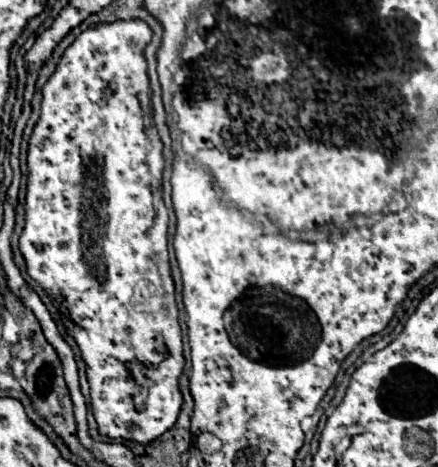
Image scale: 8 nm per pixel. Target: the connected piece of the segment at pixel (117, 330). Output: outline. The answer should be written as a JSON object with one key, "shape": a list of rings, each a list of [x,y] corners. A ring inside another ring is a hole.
{"shape":[[[116,19],[112,23],[94,23],[84,29],[76,41],[64,51],[54,73],[42,87],[42,107],[40,119],[34,127],[34,133],[28,143],[28,185],[26,185],[26,225],[20,235],[20,253],[26,261],[28,275],[58,303],[60,313],[66,317],[64,327],[70,337],[74,337],[82,359],[86,363],[86,377],[90,385],[90,405],[94,419],[98,423],[100,435],[112,439],[136,441],[140,445],[148,445],[158,439],[164,431],[168,431],[180,413],[184,403],[182,393],[178,391],[178,379],[184,369],[182,355],[182,335],[178,323],[178,309],[174,299],[174,281],[170,275],[170,259],[168,259],[168,211],[162,199],[162,175],[164,175],[164,155],[162,155],[162,139],[154,125],[154,115],[150,119],[148,101],[152,99],[148,65],[144,57],[144,49],[152,39],[152,29],[142,19]],[[138,285],[144,285],[144,293],[136,293]]]}

